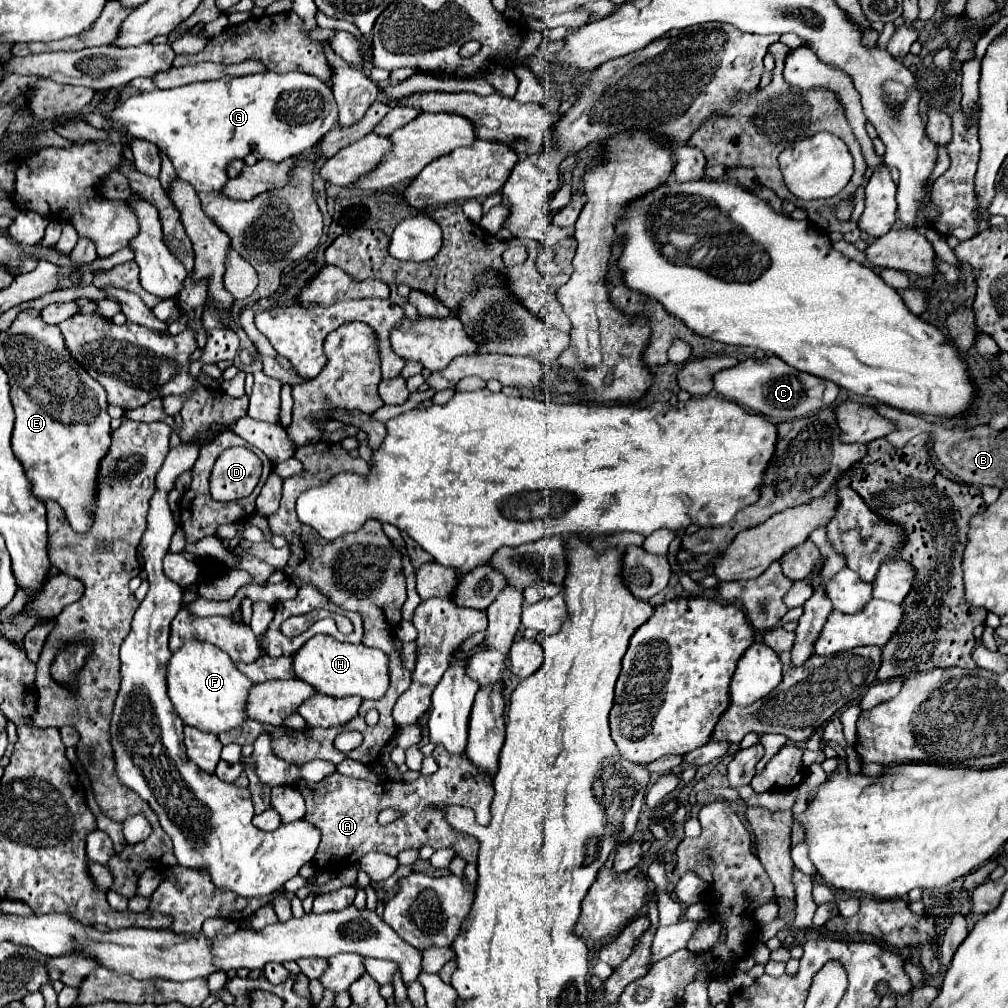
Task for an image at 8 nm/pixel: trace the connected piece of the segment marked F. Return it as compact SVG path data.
M188 642L176 650L168 664L168 696L184 724L204 732L222 734L248 720L246 702L254 682L240 674L232 658L208 642Z

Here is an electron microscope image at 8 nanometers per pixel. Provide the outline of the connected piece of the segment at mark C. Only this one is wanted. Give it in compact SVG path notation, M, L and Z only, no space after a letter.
M768 354L762 360L748 358L736 364L734 368L726 368L718 372L714 378L714 388L726 398L738 402L740 406L754 410L756 414L764 414L778 420L796 420L814 414L818 408L824 406L822 394L826 388L826 380L792 370L792 366L784 364L774 354Z

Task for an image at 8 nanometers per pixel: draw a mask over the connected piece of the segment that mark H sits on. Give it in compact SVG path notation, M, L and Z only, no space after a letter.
M316 634L310 638L294 656L294 672L296 678L306 680L318 692L334 698L344 696L360 696L360 698L382 698L388 690L390 682L390 668L388 668L388 654L378 648L368 648L362 644L344 644L328 634Z

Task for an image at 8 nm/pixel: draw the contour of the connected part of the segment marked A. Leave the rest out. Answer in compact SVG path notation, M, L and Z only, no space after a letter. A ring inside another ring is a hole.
M436 746L432 756L438 762L438 772L432 776L420 776L414 782L380 782L372 784L368 780L348 778L338 772L322 778L316 784L306 784L302 790L302 780L294 784L298 792L306 800L306 816L304 820L316 826L322 832L322 842L318 846L318 852L314 856L314 864L318 870L326 872L340 872L342 868L350 868L350 864L356 864L360 858L364 858L368 852L384 852L390 856L396 856L400 850L406 848L452 848L460 858L464 858L468 864L476 864L478 858L478 842L474 836L462 834L452 830L440 812L428 810L430 804L458 804L474 808L480 824L490 822L490 804L494 796L492 780L470 764L466 756L452 756L442 746ZM384 808L400 810L400 818L394 824L388 824L382 828L378 823L378 814Z

